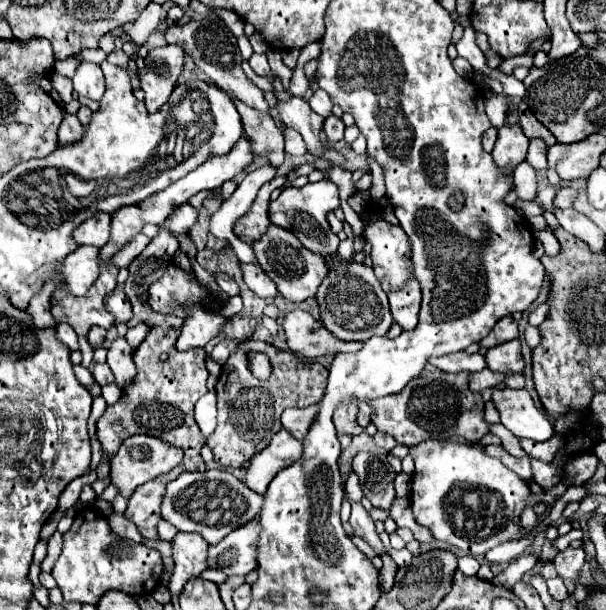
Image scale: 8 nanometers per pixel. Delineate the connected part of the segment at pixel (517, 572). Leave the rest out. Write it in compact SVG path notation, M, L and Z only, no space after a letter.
M534 555L518 557L516 561L512 561L512 563L504 569L504 573L496 575L496 577L492 579L492 583L496 583L496 585L502 585L502 587L510 589L514 583L518 583L518 581L524 577L524 573L526 573L528 569L532 569L532 567L534 567L534 563L536 563L536 561L538 561L538 559L536 559Z

